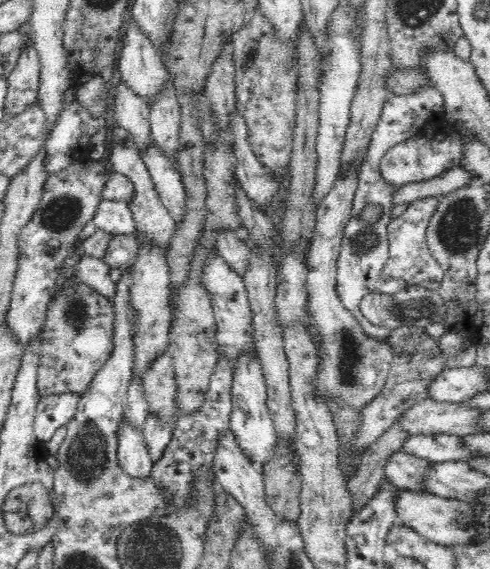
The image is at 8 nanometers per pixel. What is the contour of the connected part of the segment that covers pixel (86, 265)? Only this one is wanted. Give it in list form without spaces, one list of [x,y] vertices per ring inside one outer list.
[[[84,254],[74,266],[73,274],[75,280],[97,289],[107,299],[114,297],[116,282],[110,277],[110,266],[103,259]]]

